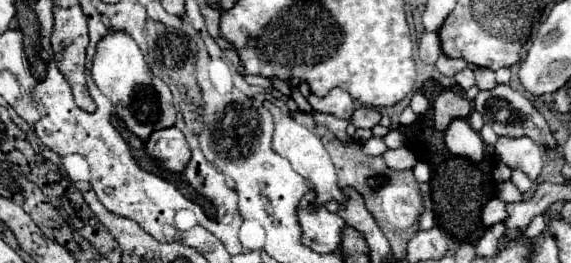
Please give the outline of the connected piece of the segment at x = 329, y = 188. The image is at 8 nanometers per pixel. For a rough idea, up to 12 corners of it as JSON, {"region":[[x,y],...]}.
{"region":[[275,104],[273,150],[313,184],[315,204],[345,204],[331,158],[315,132]]}

